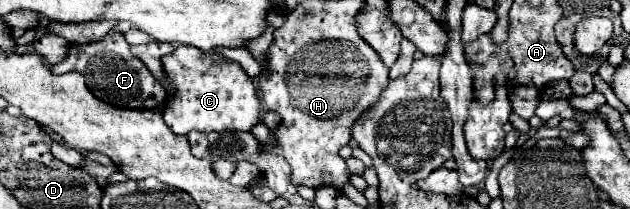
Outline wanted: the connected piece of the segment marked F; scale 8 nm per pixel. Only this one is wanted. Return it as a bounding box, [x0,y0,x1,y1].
[51,37,167,109]

